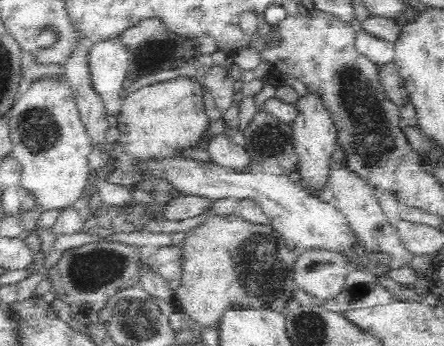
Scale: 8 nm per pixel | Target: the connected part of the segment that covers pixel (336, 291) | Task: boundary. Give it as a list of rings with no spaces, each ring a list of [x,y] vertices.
[[[310,250],[300,254],[296,260],[293,279],[297,289],[326,304],[341,293],[349,272],[349,264],[340,256]]]

